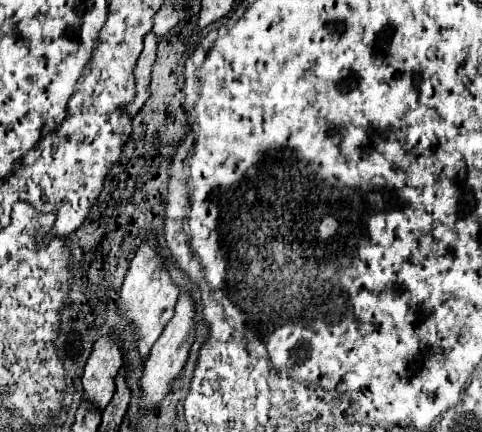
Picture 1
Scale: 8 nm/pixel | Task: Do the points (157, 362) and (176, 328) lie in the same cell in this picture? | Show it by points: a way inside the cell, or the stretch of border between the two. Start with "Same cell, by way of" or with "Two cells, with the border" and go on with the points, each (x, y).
Same cell, by way of (168, 345)

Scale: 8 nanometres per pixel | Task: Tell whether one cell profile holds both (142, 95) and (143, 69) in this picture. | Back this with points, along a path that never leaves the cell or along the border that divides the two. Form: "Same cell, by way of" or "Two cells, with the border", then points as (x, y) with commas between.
Same cell, by way of (141, 82)

